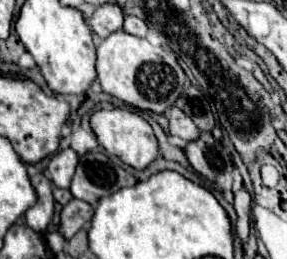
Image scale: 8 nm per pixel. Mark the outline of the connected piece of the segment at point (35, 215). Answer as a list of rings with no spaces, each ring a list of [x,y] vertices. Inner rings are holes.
[[[37,173],[31,177],[31,183],[37,191],[37,203],[33,207],[27,209],[25,213],[25,219],[27,219],[27,225],[37,231],[37,233],[45,233],[47,225],[51,223],[51,217],[53,217],[53,183],[43,175],[43,173]]]

